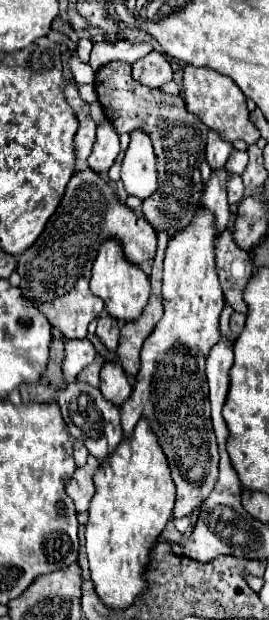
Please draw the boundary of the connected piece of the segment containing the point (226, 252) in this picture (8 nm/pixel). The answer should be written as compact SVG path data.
M226 228L216 240L216 268L226 302L236 312L246 314L246 302L242 294L252 276L252 264L248 262L248 252L234 242L230 228Z

